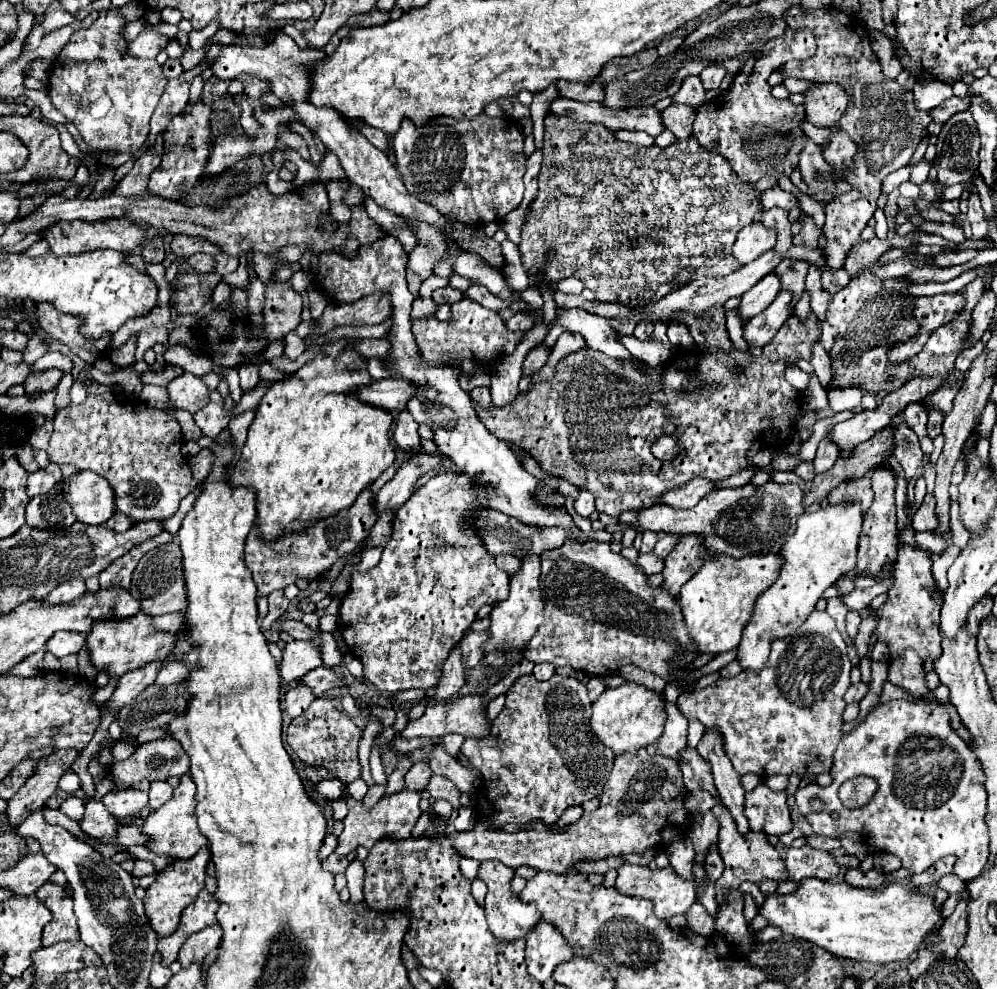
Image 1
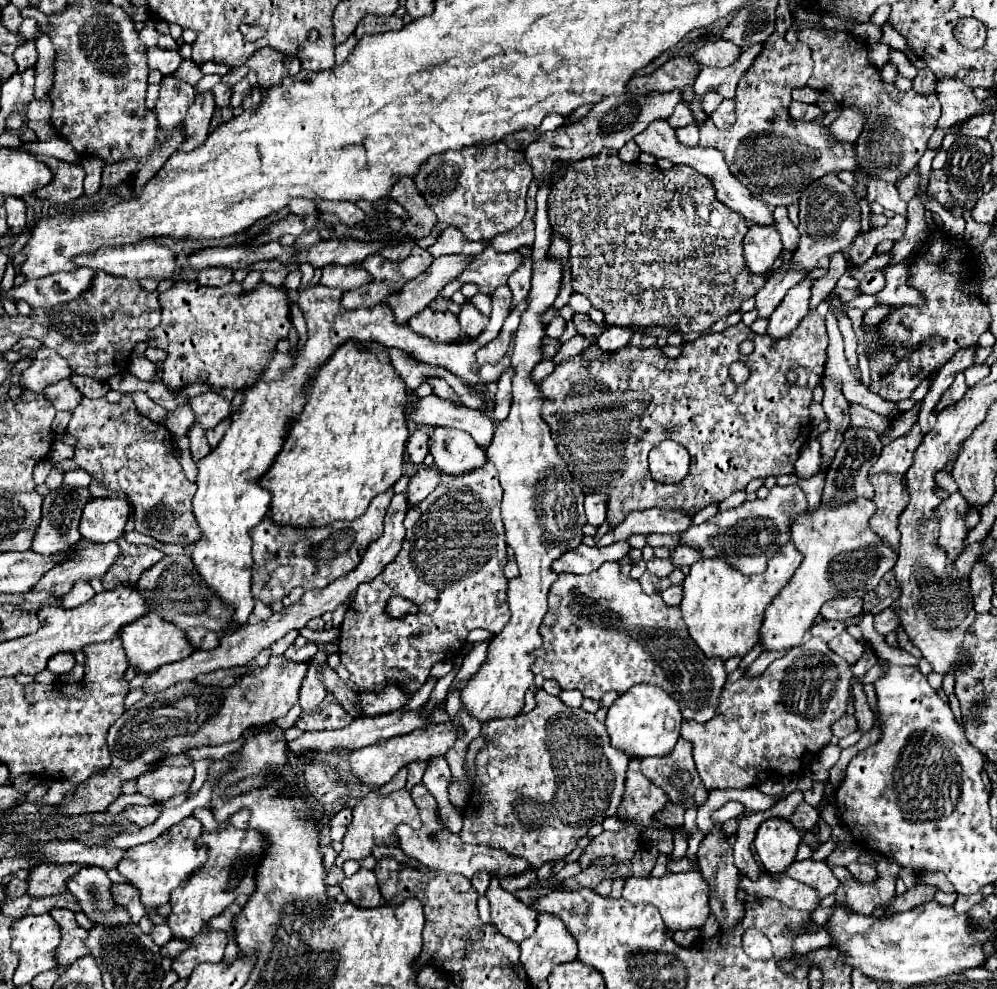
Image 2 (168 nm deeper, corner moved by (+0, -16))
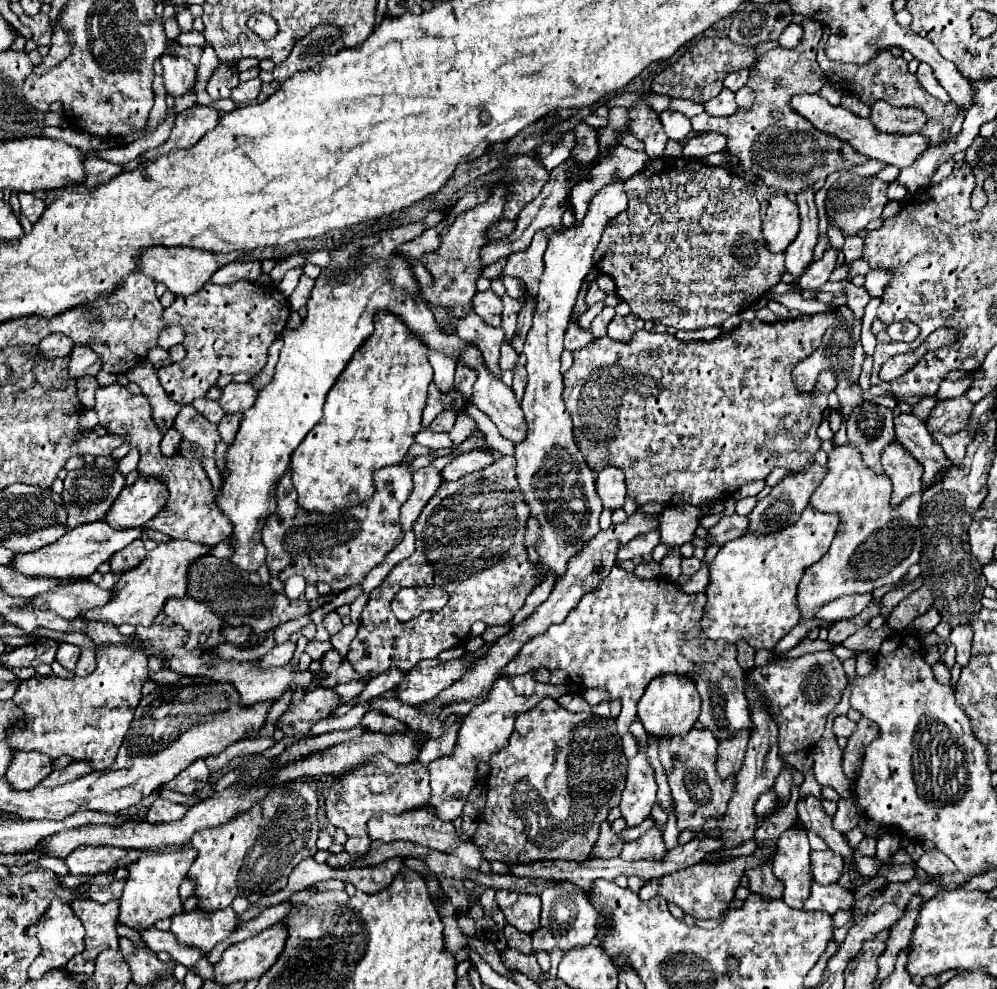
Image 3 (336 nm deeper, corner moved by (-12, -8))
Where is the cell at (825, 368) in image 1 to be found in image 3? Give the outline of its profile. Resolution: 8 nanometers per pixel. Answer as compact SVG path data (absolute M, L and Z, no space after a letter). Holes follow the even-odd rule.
M899 414L895 418L895 432L897 432L897 442L923 464L925 468L923 484L925 486L933 484L939 470L943 470L949 464L949 460L945 458L943 448L927 432L925 422L915 418L913 414Z

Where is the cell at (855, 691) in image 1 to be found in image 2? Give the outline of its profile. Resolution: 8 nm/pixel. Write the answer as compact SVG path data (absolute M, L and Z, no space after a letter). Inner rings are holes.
M841 716L841 720L835 720L835 722L833 722L833 728L831 728L831 732L833 732L837 738L843 738L843 736L855 732L855 730L857 730L857 720L855 720L855 716Z

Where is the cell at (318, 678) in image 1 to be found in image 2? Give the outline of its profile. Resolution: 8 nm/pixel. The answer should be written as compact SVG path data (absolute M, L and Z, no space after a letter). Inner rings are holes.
M385 688L385 692L363 692L359 698L361 708L365 708L363 716L379 716L403 708L411 696L405 696L401 688Z

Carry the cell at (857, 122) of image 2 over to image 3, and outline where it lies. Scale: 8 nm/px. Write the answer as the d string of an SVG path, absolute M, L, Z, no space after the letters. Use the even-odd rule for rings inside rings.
M877 100L871 106L871 116L877 132L891 134L913 134L925 124L925 114L917 108L897 108L887 104L885 100Z

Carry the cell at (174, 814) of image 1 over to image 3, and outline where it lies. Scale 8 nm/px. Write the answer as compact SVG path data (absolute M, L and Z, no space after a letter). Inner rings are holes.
M185 846L185 848L179 848L177 852L143 854L139 860L129 864L125 892L119 900L121 902L119 922L137 930L137 928L151 926L161 918L171 918L173 914L179 914L183 910L183 904L179 900L179 886L187 878L189 866L195 862L195 856L197 856L197 850L191 846Z

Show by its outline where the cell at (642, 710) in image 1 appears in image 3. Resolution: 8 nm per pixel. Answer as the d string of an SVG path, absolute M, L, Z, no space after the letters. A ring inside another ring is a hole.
M665 674L657 676L647 688L641 700L637 702L637 718L643 722L645 730L655 738L671 738L671 736L687 736L699 716L699 694L695 684L687 676Z

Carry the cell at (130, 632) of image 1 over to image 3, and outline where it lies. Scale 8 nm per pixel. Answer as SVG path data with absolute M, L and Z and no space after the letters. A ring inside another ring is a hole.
M169 598L163 606L163 616L167 620L173 620L173 624L179 624L185 628L187 632L187 640L185 640L185 648L193 650L199 646L199 636L205 634L207 640L211 640L211 648L219 646L223 642L219 630L223 628L223 620L219 620L217 614L209 612L209 608L205 608L203 604L199 604L193 598Z

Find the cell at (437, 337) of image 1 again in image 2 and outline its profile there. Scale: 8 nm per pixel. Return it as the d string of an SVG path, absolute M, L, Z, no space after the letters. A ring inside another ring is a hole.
M465 302L461 312L459 312L459 322L461 322L463 332L475 338L475 336L479 336L483 332L483 328L489 322L489 318L485 314L481 314L471 302Z

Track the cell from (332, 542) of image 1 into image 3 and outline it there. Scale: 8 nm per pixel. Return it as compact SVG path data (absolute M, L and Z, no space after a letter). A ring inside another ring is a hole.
M405 464L397 468L381 468L377 472L377 492L369 504L345 508L345 512L315 514L297 506L297 492L291 482L291 472L277 484L277 510L263 526L263 542L267 548L267 568L273 578L285 582L291 576L303 576L307 584L325 582L335 592L361 584L371 568L383 562L403 538L399 524L399 508L413 490L411 472Z

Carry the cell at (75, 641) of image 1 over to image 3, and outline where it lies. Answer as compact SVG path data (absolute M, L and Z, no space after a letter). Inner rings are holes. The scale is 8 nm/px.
M61 644L59 652L57 652L57 662L67 668L67 670L75 670L75 664L77 664L77 658L81 654L81 648L75 646L75 644Z

